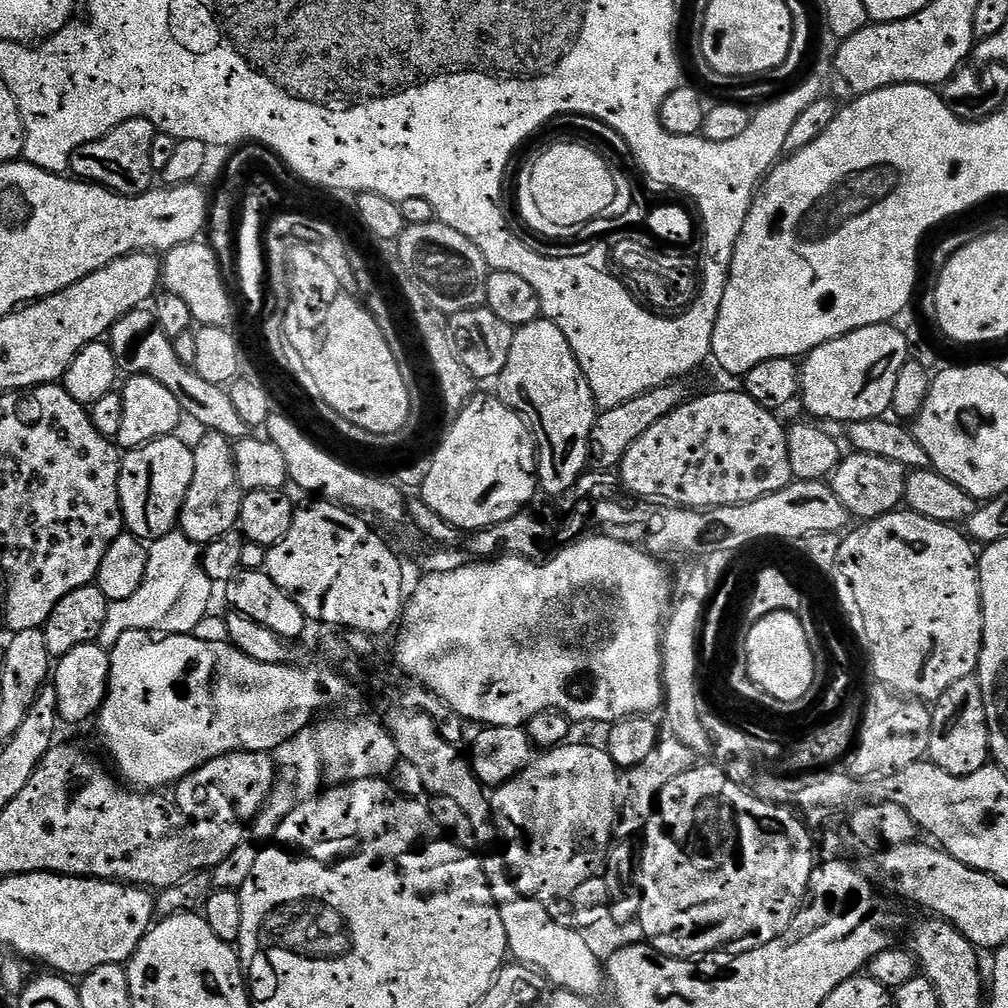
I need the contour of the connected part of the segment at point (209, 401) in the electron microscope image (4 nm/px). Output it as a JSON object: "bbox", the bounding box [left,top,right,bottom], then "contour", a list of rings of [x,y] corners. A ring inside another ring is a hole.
{"bbox":[106,306,249,438],"contour":[[[145,306],[130,310],[118,322],[114,322],[112,331],[106,337],[106,343],[111,348],[116,367],[128,376],[149,376],[158,378],[174,398],[178,398],[180,411],[185,417],[197,420],[201,429],[218,432],[229,438],[243,438],[249,435],[246,422],[238,414],[238,409],[230,402],[227,391],[214,382],[206,382],[202,374],[198,374],[191,364],[184,364],[178,354],[174,354],[172,337],[158,326],[158,318],[151,307]]]}

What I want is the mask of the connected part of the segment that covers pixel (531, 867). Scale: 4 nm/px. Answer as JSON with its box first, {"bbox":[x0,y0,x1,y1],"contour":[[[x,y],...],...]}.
{"bbox":[490,742,618,902],"contour":[[[565,742],[559,744],[557,748],[541,751],[528,767],[523,768],[513,780],[507,780],[505,784],[500,785],[490,796],[492,801],[492,823],[496,825],[498,840],[502,845],[502,855],[508,864],[508,874],[512,878],[512,883],[518,886],[518,890],[522,895],[535,900],[551,902],[571,897],[572,892],[578,890],[578,886],[582,886],[582,882],[586,882],[586,878],[590,878],[599,869],[596,867],[599,864],[601,867],[605,863],[608,849],[614,840],[614,813],[616,811],[616,787],[618,786],[616,764],[610,758],[607,747],[595,748],[592,744],[572,743]]]}

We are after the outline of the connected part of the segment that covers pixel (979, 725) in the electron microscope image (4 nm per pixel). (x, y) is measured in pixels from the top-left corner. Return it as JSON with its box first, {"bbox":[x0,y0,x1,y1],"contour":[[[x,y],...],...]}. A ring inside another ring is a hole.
{"bbox":[927,675,989,776],"contour":[[[975,675],[962,678],[962,682],[954,682],[954,686],[946,689],[935,701],[927,759],[946,770],[946,774],[955,776],[969,776],[989,763],[986,706],[982,702],[982,690]]]}

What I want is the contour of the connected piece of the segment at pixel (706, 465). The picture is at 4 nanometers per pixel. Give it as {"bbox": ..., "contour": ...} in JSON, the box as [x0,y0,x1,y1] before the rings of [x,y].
{"bbox":[618,390,793,510],"contour":[[[743,390],[694,396],[685,399],[670,414],[658,418],[658,422],[626,450],[618,465],[618,480],[624,488],[628,487],[636,496],[659,498],[681,508],[709,510],[727,504],[749,504],[793,483],[788,434],[773,409],[758,406]]]}

